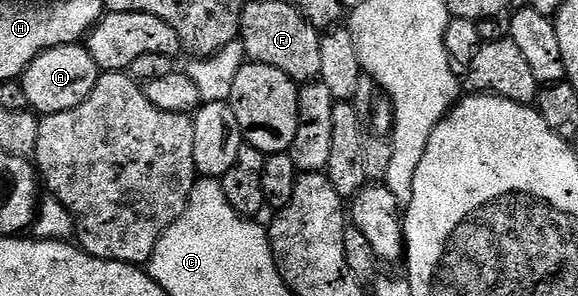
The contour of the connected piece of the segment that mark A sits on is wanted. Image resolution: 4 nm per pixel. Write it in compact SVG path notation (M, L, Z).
M82 43L62 44L41 53L28 66L21 77L25 90L28 109L43 116L52 116L65 110L73 110L93 94L93 86L97 86L101 70L97 62L89 54L89 50Z

